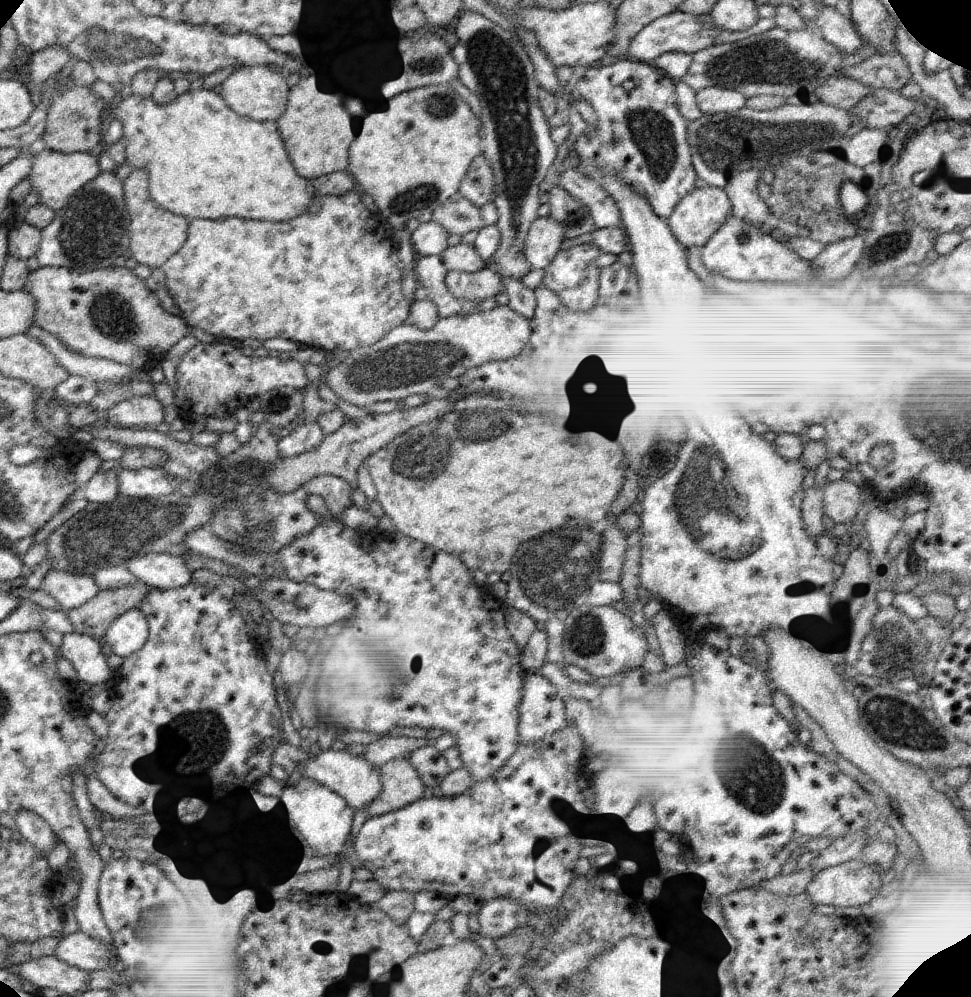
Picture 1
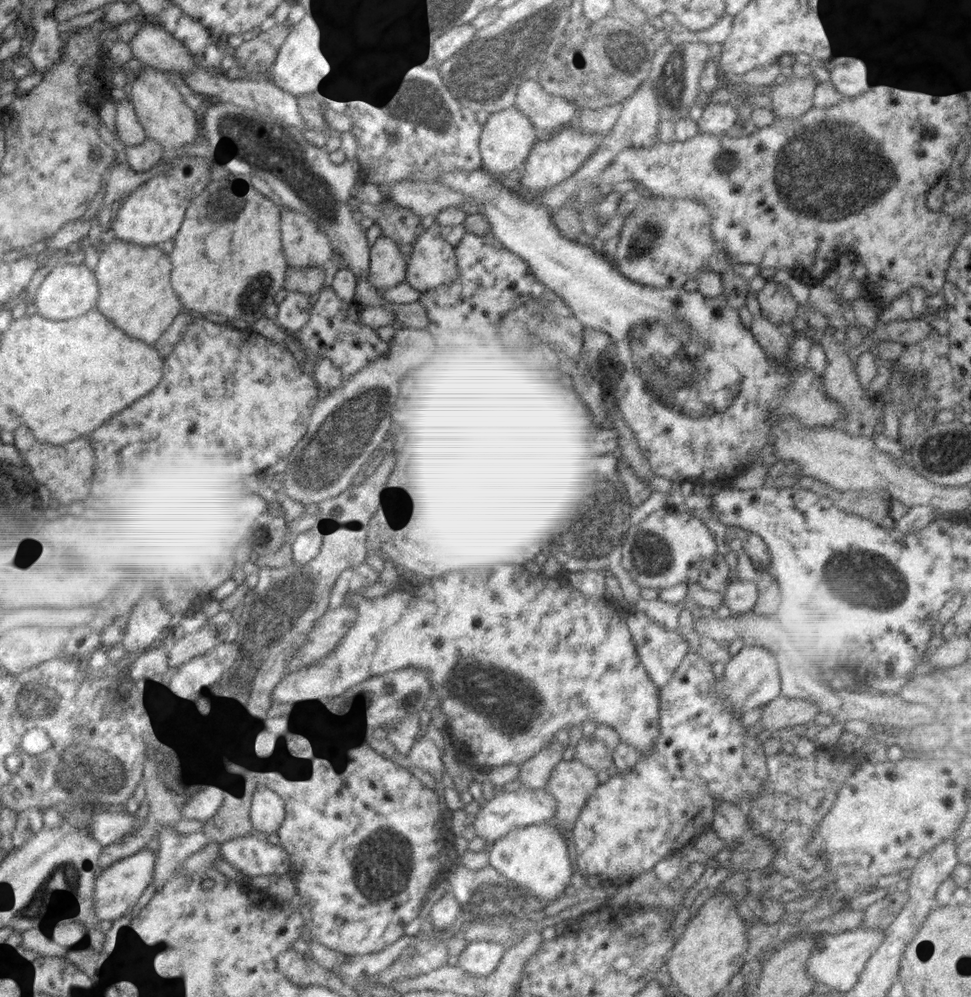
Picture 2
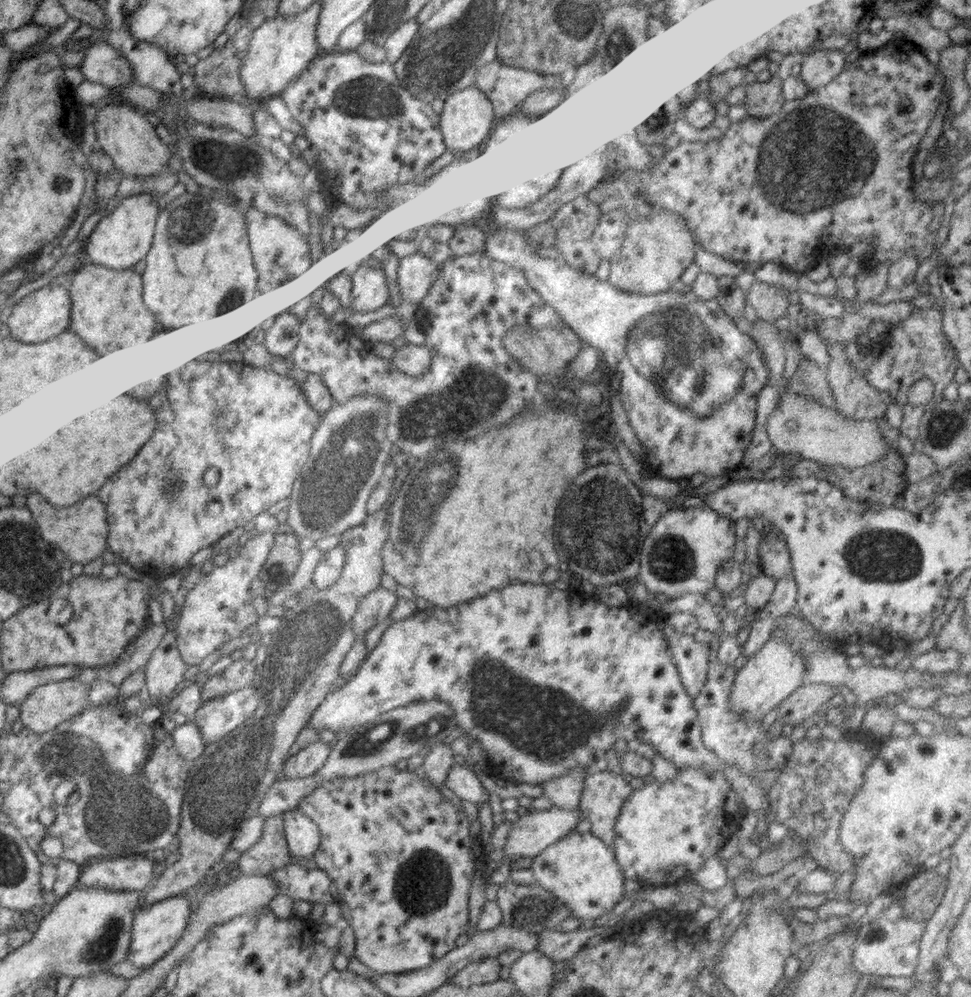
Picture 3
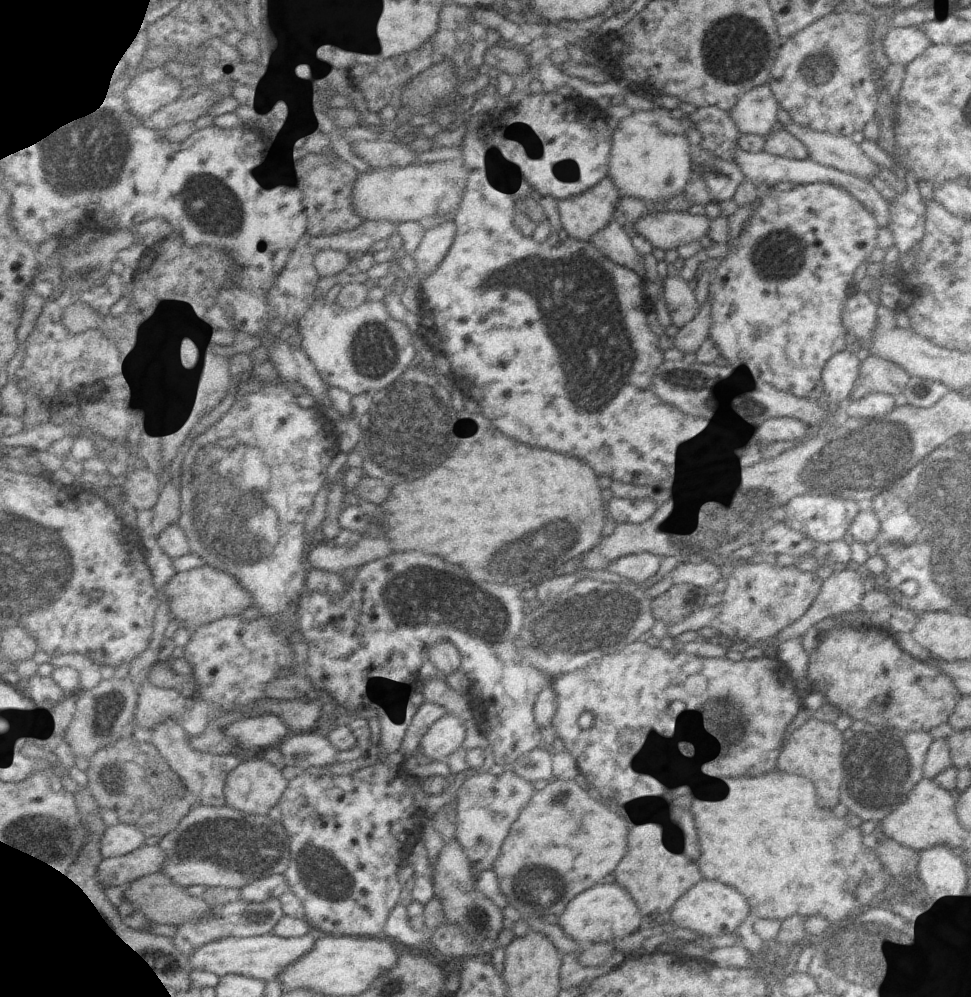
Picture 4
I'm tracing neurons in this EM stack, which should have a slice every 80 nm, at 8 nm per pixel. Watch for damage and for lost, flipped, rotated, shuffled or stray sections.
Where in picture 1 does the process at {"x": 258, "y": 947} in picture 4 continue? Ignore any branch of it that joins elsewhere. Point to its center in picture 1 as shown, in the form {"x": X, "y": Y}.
{"x": 677, "y": 31}

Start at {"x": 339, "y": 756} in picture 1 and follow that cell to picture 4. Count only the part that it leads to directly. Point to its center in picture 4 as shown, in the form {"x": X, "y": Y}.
{"x": 665, "y": 229}

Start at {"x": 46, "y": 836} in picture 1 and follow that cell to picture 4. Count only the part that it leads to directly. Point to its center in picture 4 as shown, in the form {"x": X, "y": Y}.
{"x": 962, "y": 202}

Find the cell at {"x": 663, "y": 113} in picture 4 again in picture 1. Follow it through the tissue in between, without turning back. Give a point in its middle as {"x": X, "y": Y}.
{"x": 321, "y": 816}

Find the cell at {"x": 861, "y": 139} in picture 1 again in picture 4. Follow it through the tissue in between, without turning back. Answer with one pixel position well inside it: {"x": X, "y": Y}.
{"x": 118, "y": 840}

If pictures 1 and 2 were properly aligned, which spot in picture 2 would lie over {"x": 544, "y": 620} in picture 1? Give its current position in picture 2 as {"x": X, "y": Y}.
{"x": 602, "y": 566}

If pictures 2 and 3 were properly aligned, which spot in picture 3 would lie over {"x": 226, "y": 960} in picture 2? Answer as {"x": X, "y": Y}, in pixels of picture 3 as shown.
{"x": 274, "y": 990}

